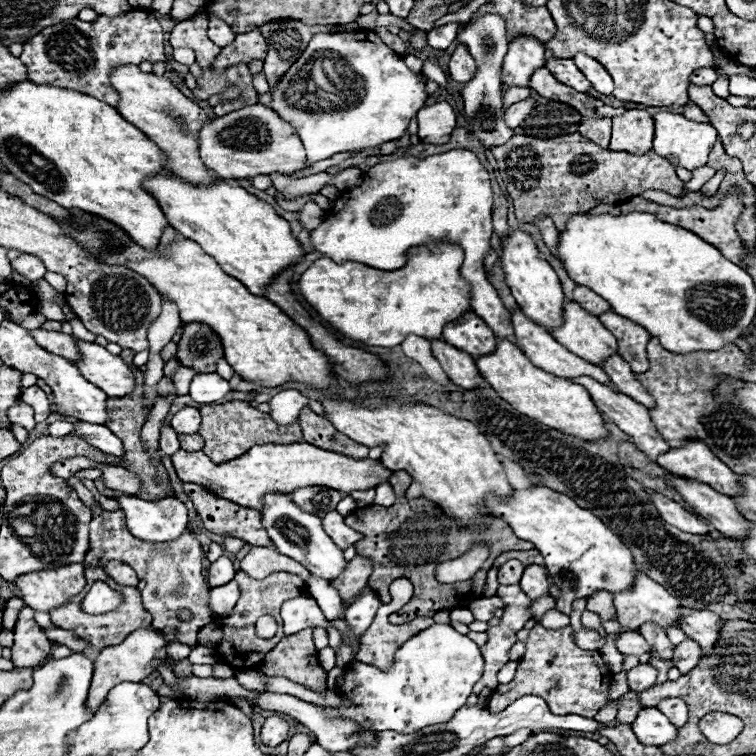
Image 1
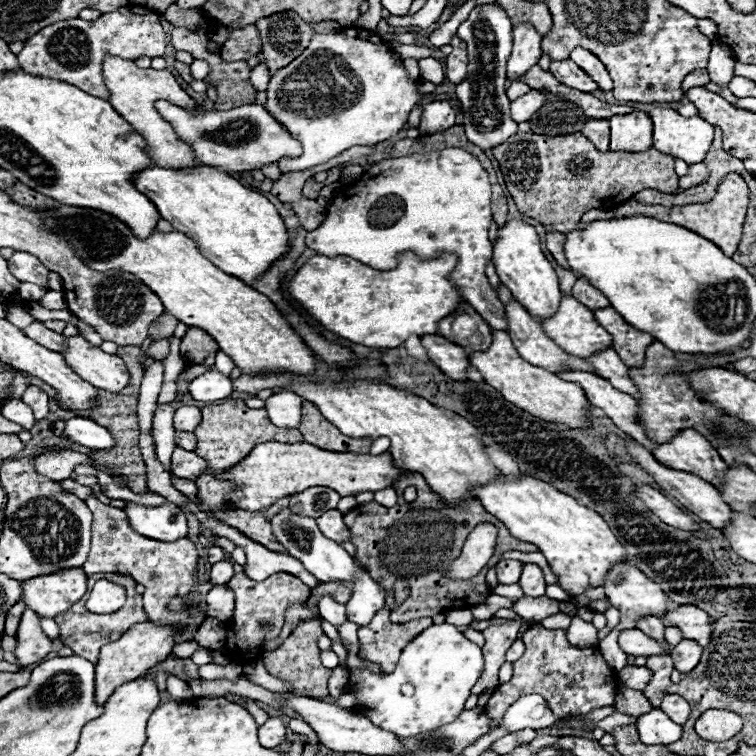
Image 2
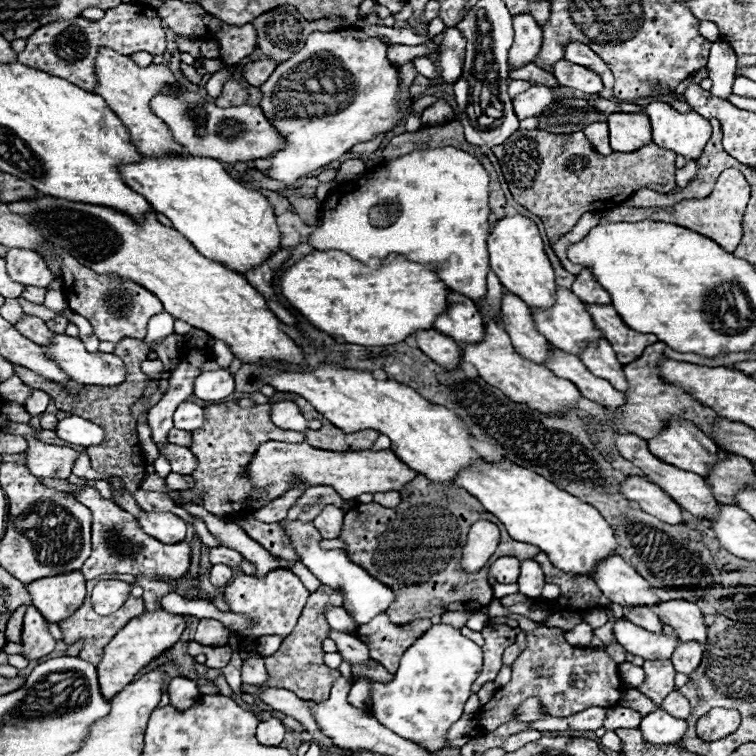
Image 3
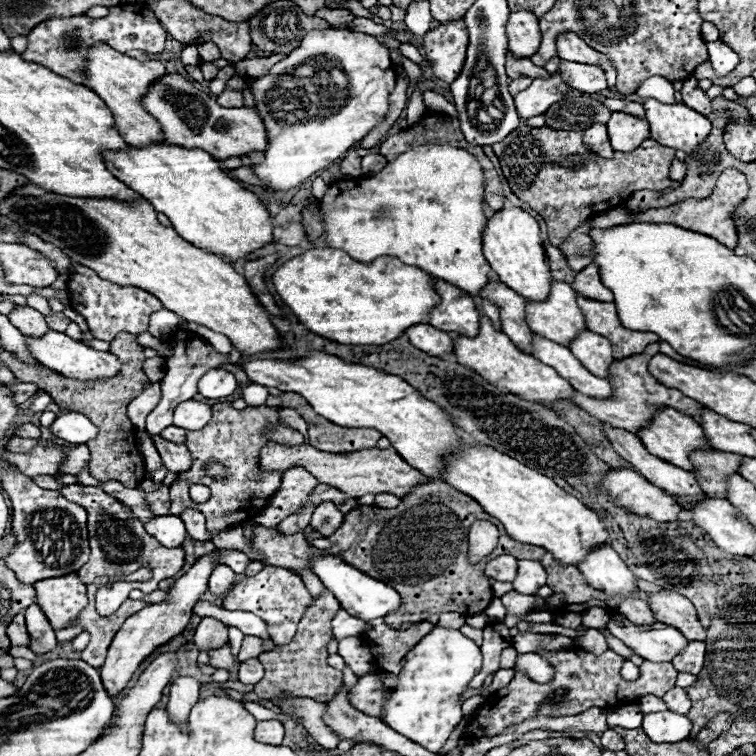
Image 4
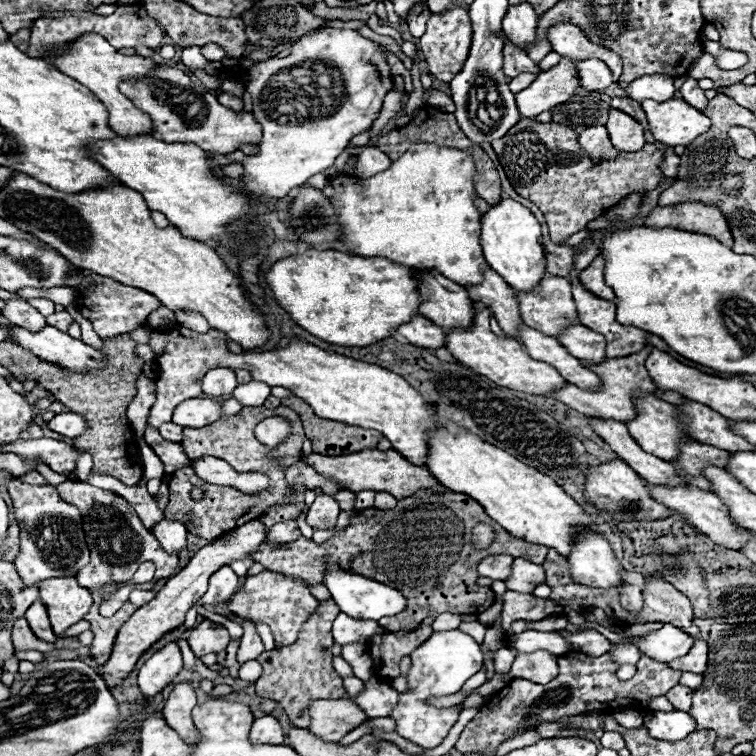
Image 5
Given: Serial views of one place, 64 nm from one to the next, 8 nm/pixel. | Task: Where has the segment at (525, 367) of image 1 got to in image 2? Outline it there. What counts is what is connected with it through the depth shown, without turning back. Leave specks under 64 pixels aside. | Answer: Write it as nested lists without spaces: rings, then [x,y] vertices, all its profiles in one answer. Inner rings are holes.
[[[492,330],[490,348],[486,348],[482,352],[470,352],[470,364],[480,370],[482,378],[492,388],[496,388],[506,400],[510,400],[518,408],[522,408],[542,420],[556,422],[556,424],[566,424],[566,426],[574,426],[574,428],[586,426],[590,412],[586,410],[588,400],[586,400],[584,390],[574,382],[566,382],[566,380],[558,378],[554,372],[548,372],[544,368],[532,366],[526,360],[522,360],[520,354],[516,352],[516,348],[512,346],[508,332]]]

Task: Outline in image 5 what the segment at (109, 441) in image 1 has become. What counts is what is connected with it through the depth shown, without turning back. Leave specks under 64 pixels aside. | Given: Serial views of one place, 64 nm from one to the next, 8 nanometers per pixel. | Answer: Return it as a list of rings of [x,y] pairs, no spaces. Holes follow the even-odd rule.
[[[66,412],[66,414],[56,414],[52,420],[46,422],[46,426],[62,436],[68,436],[68,438],[74,438],[74,436],[80,436],[84,430],[86,430],[86,422],[82,420],[82,416],[78,414],[72,414],[72,412]]]

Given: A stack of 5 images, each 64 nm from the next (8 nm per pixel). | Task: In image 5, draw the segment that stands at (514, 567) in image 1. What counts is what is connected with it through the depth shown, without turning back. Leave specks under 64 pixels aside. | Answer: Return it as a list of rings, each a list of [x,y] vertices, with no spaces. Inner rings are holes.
[[[508,554],[488,556],[488,558],[480,560],[478,574],[484,578],[490,578],[490,580],[506,580],[506,576],[510,576],[512,562],[514,562],[514,556],[508,556]]]

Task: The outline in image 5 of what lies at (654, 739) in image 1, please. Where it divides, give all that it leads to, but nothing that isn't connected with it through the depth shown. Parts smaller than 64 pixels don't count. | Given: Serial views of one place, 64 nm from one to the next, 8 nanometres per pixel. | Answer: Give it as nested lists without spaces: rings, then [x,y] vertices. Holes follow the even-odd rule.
[[[682,710],[650,712],[644,718],[644,726],[648,728],[650,736],[654,736],[656,740],[678,742],[696,730],[696,720]]]

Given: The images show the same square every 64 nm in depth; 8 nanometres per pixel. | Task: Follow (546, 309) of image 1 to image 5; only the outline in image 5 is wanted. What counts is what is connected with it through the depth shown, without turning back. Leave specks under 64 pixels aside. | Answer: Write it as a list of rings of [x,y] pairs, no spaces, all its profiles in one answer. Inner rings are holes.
[[[502,198],[498,204],[490,206],[482,212],[480,218],[480,246],[484,250],[484,258],[494,268],[508,286],[516,290],[534,290],[540,284],[542,274],[546,272],[544,250],[540,244],[540,224],[536,216],[524,208],[520,202],[512,198]],[[542,262],[542,268],[540,268]]]

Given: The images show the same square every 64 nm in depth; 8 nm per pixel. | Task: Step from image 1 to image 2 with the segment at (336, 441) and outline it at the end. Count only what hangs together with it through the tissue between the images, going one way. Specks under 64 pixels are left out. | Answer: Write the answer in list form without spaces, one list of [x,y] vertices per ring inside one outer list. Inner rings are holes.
[[[302,402],[302,418],[304,418],[304,426],[300,426],[302,434],[310,434],[310,438],[306,438],[306,442],[316,444],[318,448],[326,448],[326,450],[334,450],[334,452],[368,452],[372,440],[370,438],[352,438],[352,436],[344,436],[342,432],[338,432],[338,428],[334,428],[334,424],[330,424],[310,402]]]

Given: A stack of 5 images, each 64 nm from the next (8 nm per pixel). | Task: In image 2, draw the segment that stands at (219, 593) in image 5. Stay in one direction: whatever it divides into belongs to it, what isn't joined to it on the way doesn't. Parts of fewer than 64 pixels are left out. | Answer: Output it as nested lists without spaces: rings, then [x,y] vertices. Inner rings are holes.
[[[224,560],[224,562],[218,562],[218,564],[214,564],[214,566],[212,566],[210,582],[212,582],[214,586],[222,586],[222,584],[228,584],[232,576],[234,576],[232,562],[230,562],[230,560]]]

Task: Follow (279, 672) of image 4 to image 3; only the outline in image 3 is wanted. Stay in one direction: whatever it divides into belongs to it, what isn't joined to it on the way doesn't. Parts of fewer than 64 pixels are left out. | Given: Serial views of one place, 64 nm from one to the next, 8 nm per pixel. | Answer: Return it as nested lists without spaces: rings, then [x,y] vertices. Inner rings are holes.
[[[320,586],[318,592],[312,592],[308,598],[308,604],[304,606],[304,614],[298,620],[298,626],[294,632],[282,642],[278,652],[272,656],[264,656],[264,664],[268,670],[268,680],[262,684],[262,688],[286,688],[292,690],[296,696],[304,700],[314,700],[314,702],[324,702],[330,696],[330,688],[336,678],[340,678],[338,670],[332,670],[324,664],[324,650],[322,642],[328,638],[330,626],[326,622],[326,608],[342,606],[342,596],[334,592],[332,588]]]

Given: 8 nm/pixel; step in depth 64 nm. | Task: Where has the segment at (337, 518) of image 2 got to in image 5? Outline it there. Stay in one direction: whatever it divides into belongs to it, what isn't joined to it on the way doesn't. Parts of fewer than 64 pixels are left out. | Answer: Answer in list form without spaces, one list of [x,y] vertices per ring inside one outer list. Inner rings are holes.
[[[318,494],[316,500],[308,506],[306,512],[306,522],[314,528],[314,530],[328,530],[336,524],[336,518],[340,514],[340,506],[334,498],[326,496],[326,494]]]

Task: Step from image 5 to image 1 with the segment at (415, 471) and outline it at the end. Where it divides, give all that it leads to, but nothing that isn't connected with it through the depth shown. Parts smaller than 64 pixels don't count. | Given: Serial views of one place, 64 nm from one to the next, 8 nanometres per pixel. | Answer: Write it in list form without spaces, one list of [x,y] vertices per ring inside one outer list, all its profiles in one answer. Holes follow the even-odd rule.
[[[308,442],[300,444],[256,444],[250,452],[242,454],[238,460],[230,464],[214,464],[206,454],[178,450],[172,456],[172,464],[180,480],[194,480],[194,484],[210,484],[220,498],[230,500],[234,504],[260,510],[262,498],[266,494],[290,494],[294,488],[306,486],[328,486],[342,494],[350,494],[354,490],[370,490],[382,482],[388,482],[394,474],[380,460],[354,460],[350,456],[316,448]]]

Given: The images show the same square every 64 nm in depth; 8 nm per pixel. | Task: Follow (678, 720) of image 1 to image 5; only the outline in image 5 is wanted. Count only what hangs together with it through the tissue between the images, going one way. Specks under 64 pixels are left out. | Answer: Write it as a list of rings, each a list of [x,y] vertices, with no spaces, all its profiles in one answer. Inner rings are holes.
[[[678,684],[666,694],[666,698],[674,704],[674,708],[688,712],[690,706],[692,706],[692,688],[688,688],[684,684]]]

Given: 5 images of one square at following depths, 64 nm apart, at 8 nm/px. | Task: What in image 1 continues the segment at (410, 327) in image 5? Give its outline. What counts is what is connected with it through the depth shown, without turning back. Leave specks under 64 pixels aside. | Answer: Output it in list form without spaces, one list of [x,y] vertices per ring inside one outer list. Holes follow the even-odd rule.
[[[432,338],[430,348],[434,358],[442,364],[442,370],[448,374],[448,378],[464,388],[476,388],[478,382],[478,368],[474,364],[474,358],[454,346],[450,346],[444,340]]]

